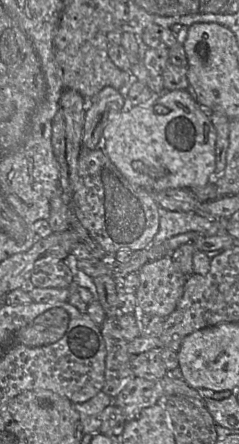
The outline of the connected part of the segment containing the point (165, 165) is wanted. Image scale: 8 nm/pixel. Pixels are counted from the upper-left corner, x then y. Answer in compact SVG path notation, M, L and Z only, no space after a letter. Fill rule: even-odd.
M167 90L154 93L146 103L127 111L110 112L103 130L101 147L128 181L148 191L204 187L214 177L216 130L209 118L209 113L197 103L190 90Z

